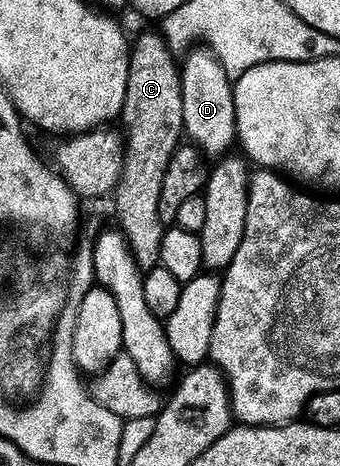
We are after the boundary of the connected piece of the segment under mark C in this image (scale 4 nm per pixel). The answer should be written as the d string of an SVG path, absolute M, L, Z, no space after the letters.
M154 29L140 33L135 42L131 43L128 83L125 88L124 104L119 114L122 122L123 158L121 176L112 192L114 198L114 212L118 216L117 229L121 230L130 245L132 256L136 260L138 269L145 272L158 265L160 256L160 240L164 223L160 220L159 198L161 181L164 171L171 159L172 152L181 143L183 128L183 92L179 63L174 52L170 49L163 35Z

